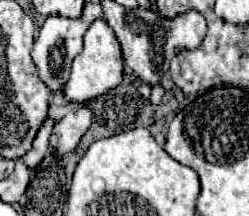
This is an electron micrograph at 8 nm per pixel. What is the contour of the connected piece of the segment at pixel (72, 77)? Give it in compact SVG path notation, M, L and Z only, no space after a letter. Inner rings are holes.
M97 19L91 23L89 31L83 37L83 51L71 63L69 79L63 85L63 95L69 103L81 105L117 87L121 83L121 77L123 77L123 55L121 55L117 37L113 35L113 31L109 31L109 25L105 23L105 19Z

